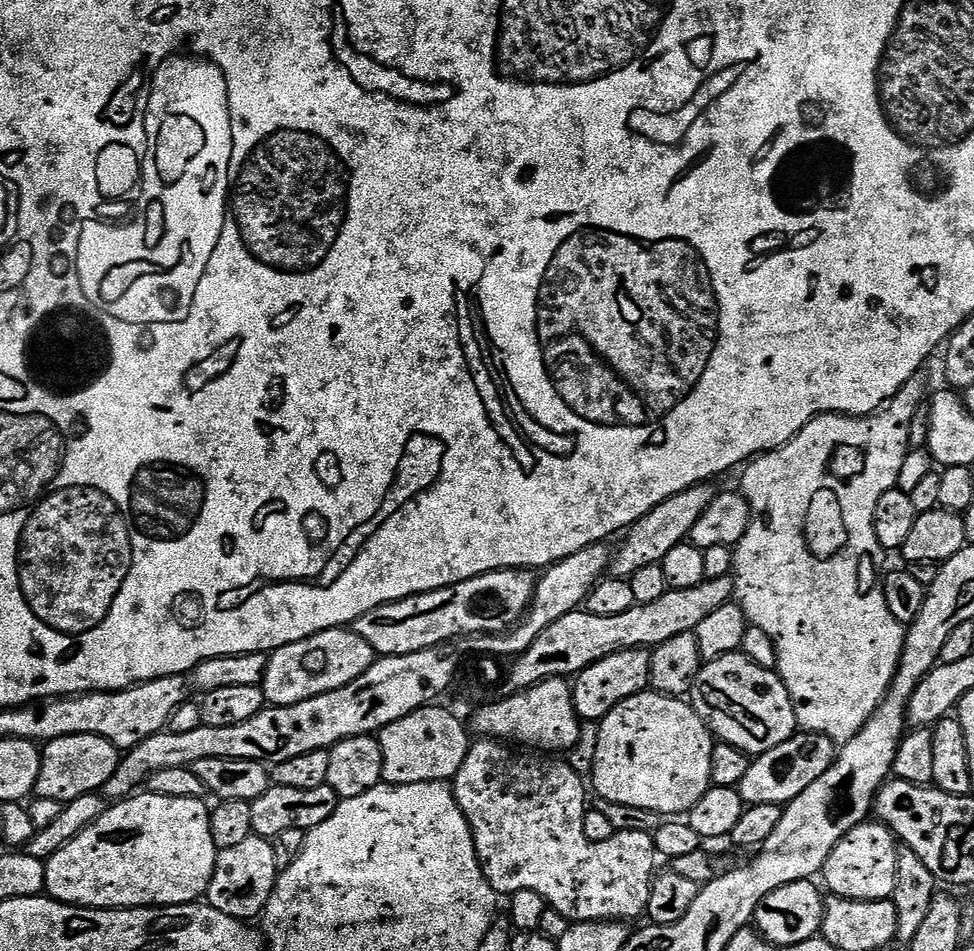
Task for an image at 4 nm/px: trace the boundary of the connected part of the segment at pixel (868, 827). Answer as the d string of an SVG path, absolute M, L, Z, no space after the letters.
M865 822L854 826L826 858L822 873L823 887L831 895L851 900L886 900L894 894L895 874L898 870L898 841L892 829L883 822Z

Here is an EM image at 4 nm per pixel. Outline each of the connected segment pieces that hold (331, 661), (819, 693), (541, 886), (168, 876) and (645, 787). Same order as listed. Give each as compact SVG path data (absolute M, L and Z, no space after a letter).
M342 627L319 632L302 642L277 648L269 655L262 685L264 699L277 708L306 702L318 694L326 694L354 682L354 678L361 676L375 659L377 655L370 642L354 630Z
M918 374L910 378L910 382L902 386L902 390L898 390L893 400L888 401L880 411L873 412L871 416L837 416L835 414L815 416L791 442L784 444L781 448L775 448L773 452L766 452L755 457L743 469L745 472L742 491L752 506L752 521L746 534L742 534L742 538L734 545L731 575L734 577L735 603L739 604L740 609L744 611L744 617L748 619L749 625L766 630L766 634L770 634L776 647L775 671L790 694L797 725L805 732L826 734L826 738L830 738L837 746L843 746L850 738L854 738L854 734L858 734L858 730L862 730L862 726L866 726L866 722L870 722L870 718L878 710L900 665L906 631L905 625L900 624L898 618L894 618L894 614L890 614L890 606L886 606L882 576L881 573L876 573L876 564L868 553L867 542L860 540L857 544L848 544L844 548L844 528L867 529L874 518L874 510L878 510L878 498L882 498L882 494L897 487L899 471L902 470L903 460L910 451L908 431L915 412L920 410L925 403L923 400L924 380L923 375Z
M491 738L477 739L469 747L466 762L462 762L454 778L456 801L468 820L476 857L490 886L498 894L534 890L534 894L542 894L548 906L558 910L570 922L633 922L639 916L643 917L648 911L654 873L657 871L658 853L653 837L647 832L616 832L606 838L606 842L590 842L590 838L586 838L586 830L582 830L583 815L577 812L576 816L576 797L580 794L582 776L567 759L515 750L520 751Z
M144 790L105 807L89 828L66 842L46 862L47 895L82 908L150 908L197 903L208 891L218 851L210 834L210 808L204 802L194 796L166 798Z
M645 690L614 706L610 714L599 721L599 725L597 752L594 754L590 779L600 800L609 800L612 804L622 806L638 806L642 810L654 810L665 818L676 818L691 812L698 798L702 798L702 794L713 787L714 737L687 699Z

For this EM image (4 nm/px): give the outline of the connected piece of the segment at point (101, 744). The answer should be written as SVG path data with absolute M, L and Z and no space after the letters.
M78 734L47 741L40 754L42 770L38 770L35 795L54 798L60 804L66 805L74 798L82 798L91 792L99 793L110 774L114 774L114 770L120 765L121 755L121 749L115 748L101 736Z

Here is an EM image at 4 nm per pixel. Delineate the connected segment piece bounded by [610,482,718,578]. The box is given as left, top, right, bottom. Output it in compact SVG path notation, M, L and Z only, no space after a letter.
M712 482L695 484L674 494L674 498L666 498L666 502L654 506L654 510L650 510L650 514L646 514L638 523L627 529L620 549L618 547L615 549L610 565L611 575L616 578L631 578L635 572L642 570L642 566L661 564L666 558L666 554L670 554L670 550L674 550L674 546L685 543L691 537L694 522L698 522L698 518L702 518L702 514L706 514L706 506L710 506L710 502L714 502L714 498L718 494L716 486Z

